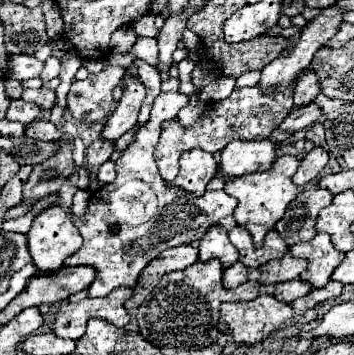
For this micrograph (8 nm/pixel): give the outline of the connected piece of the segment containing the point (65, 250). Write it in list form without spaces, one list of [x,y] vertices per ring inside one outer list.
[[[58,204],[42,210],[26,236],[32,260],[40,272],[58,270],[82,246],[82,236],[72,224],[72,216]]]

